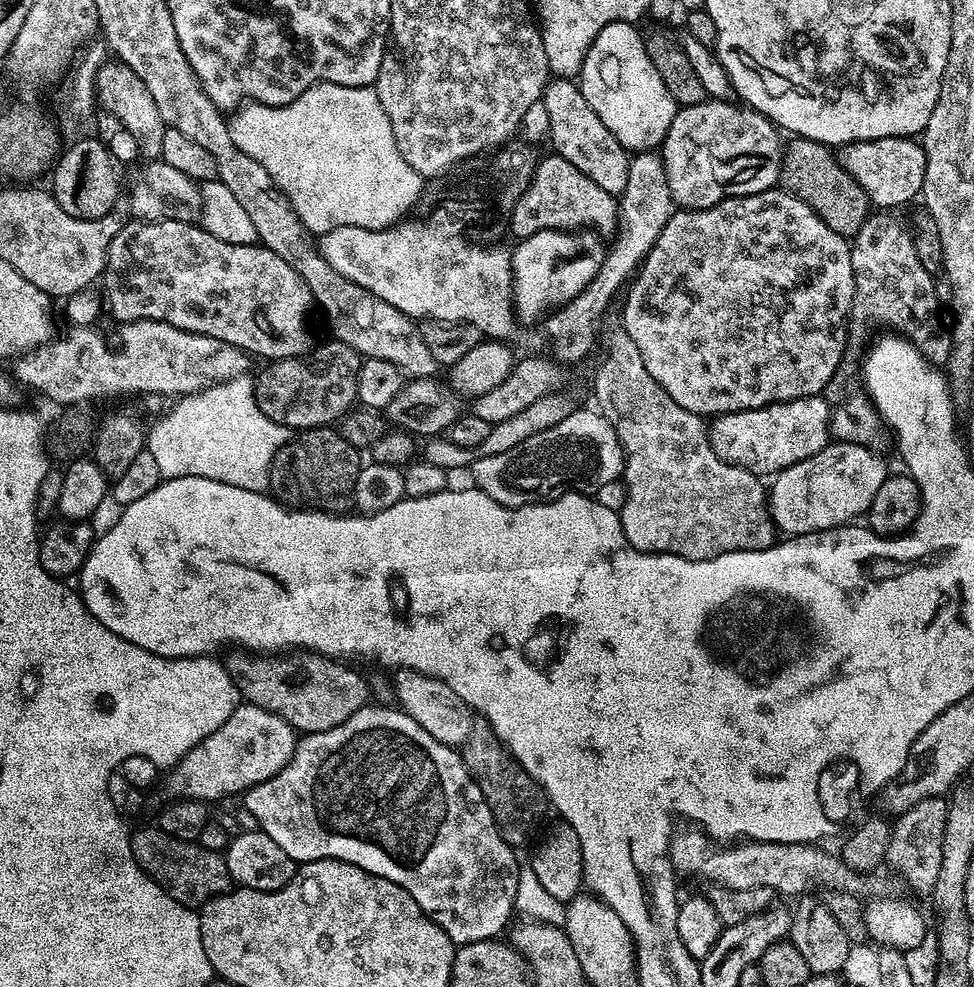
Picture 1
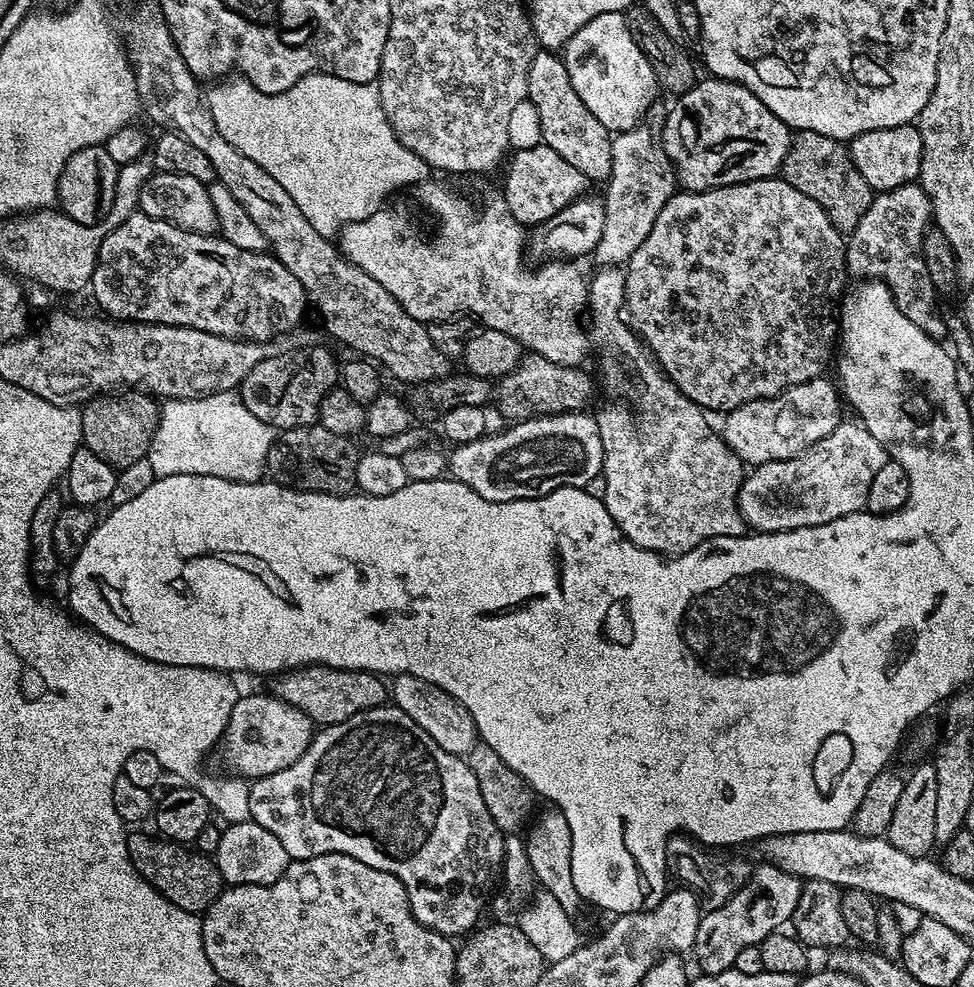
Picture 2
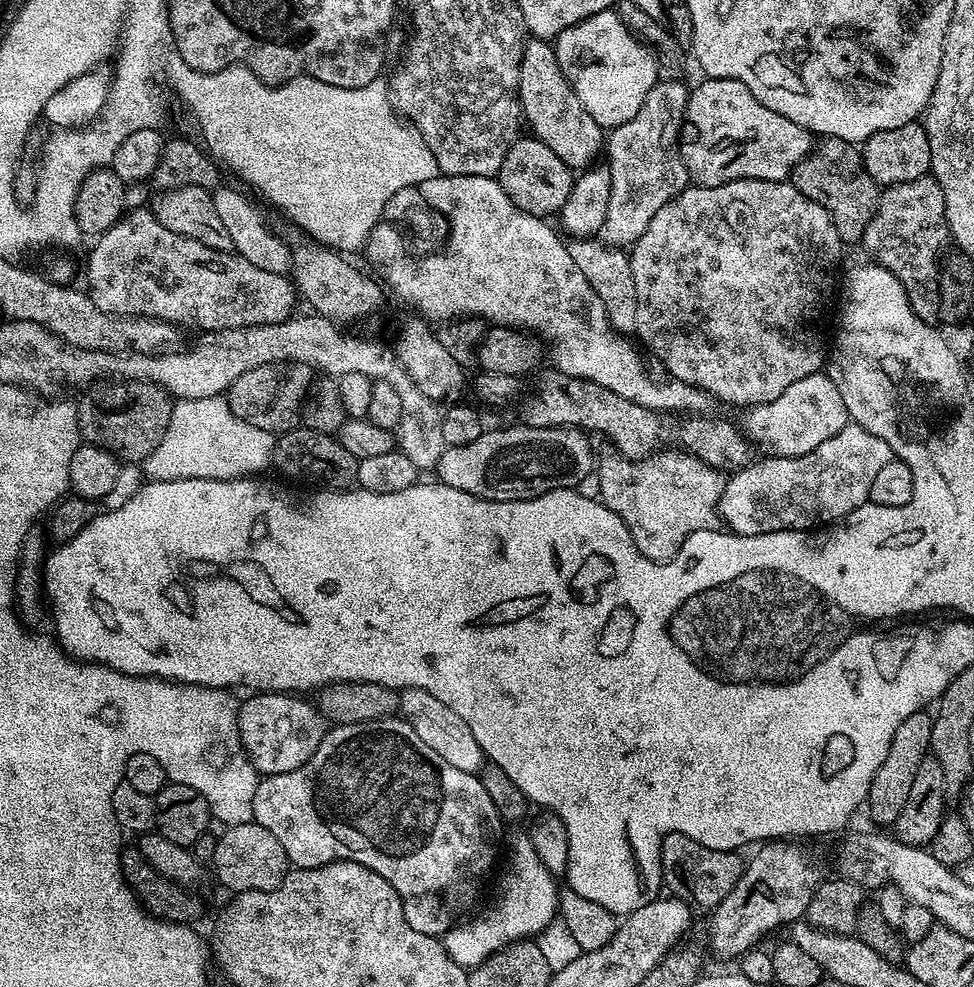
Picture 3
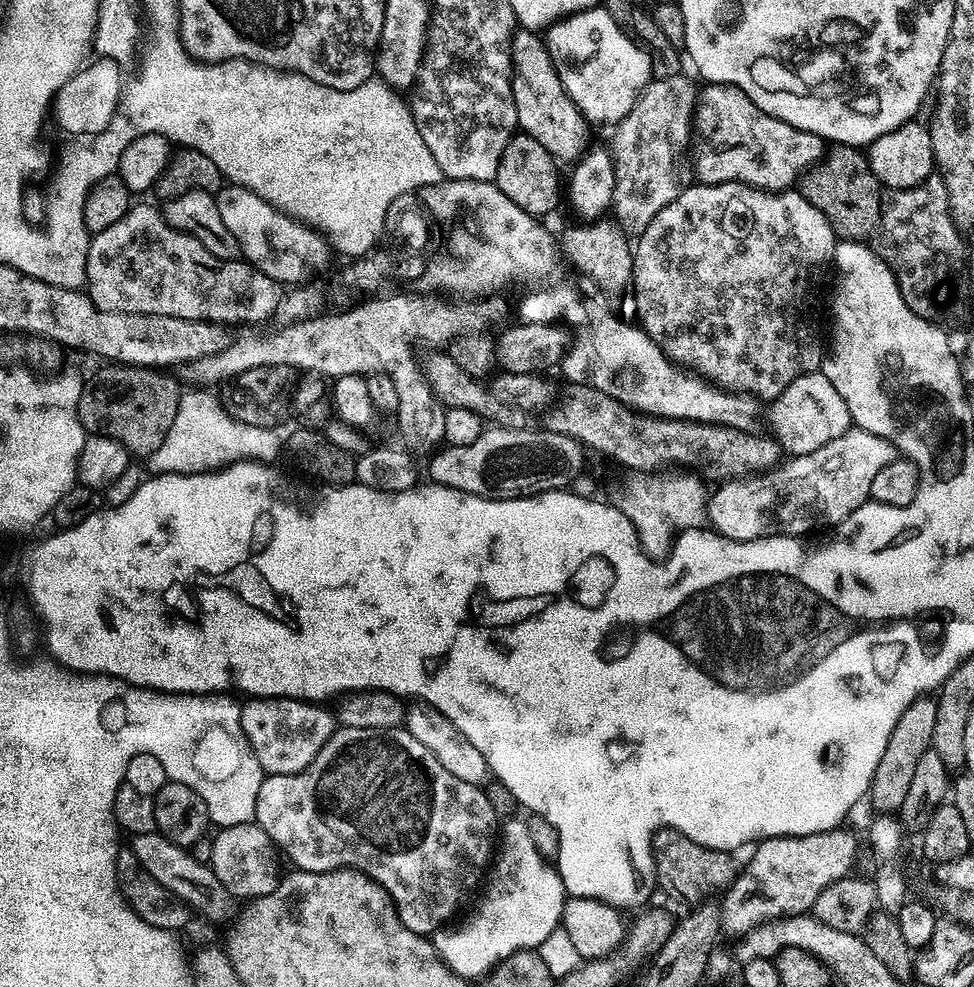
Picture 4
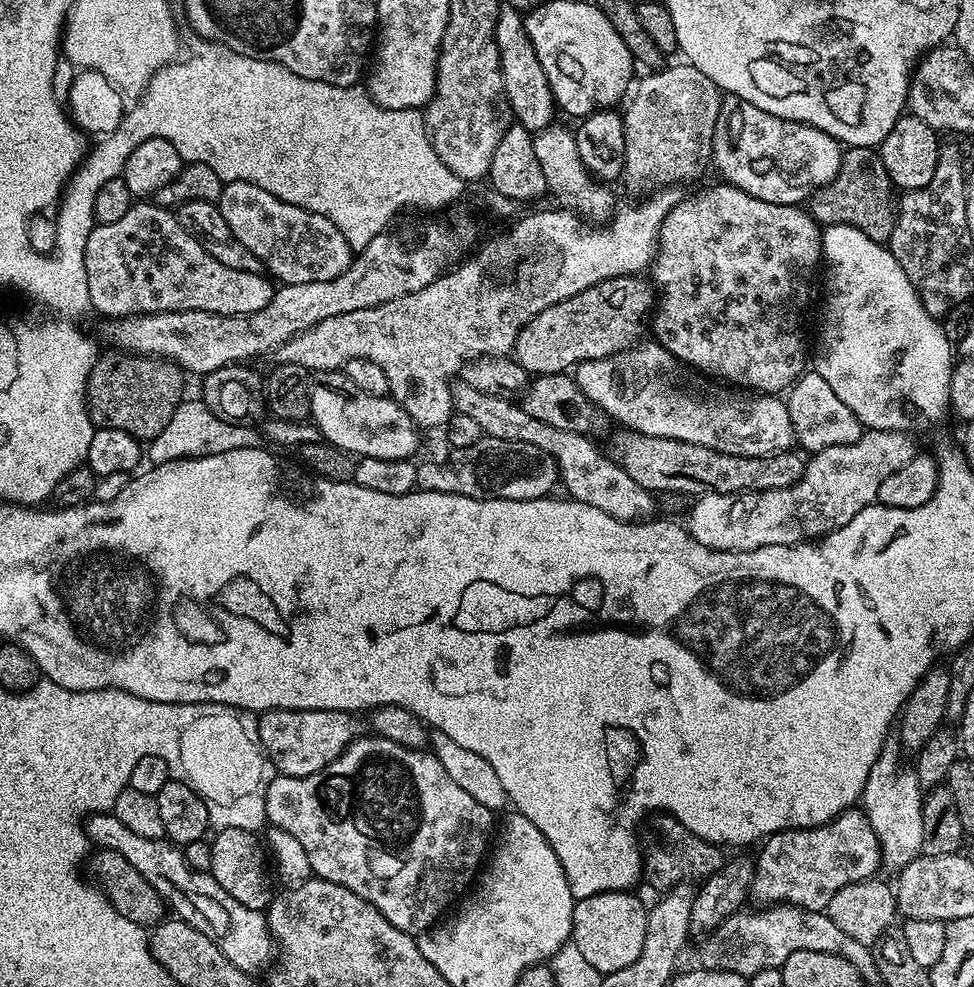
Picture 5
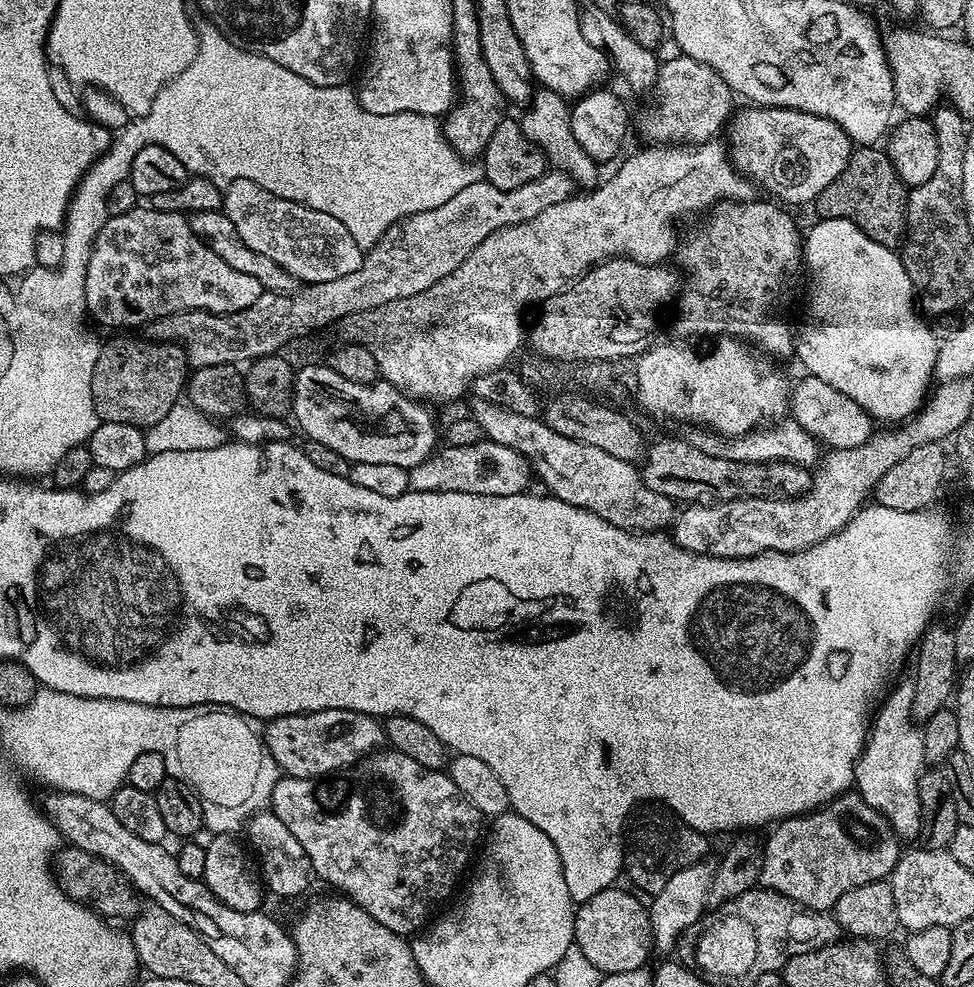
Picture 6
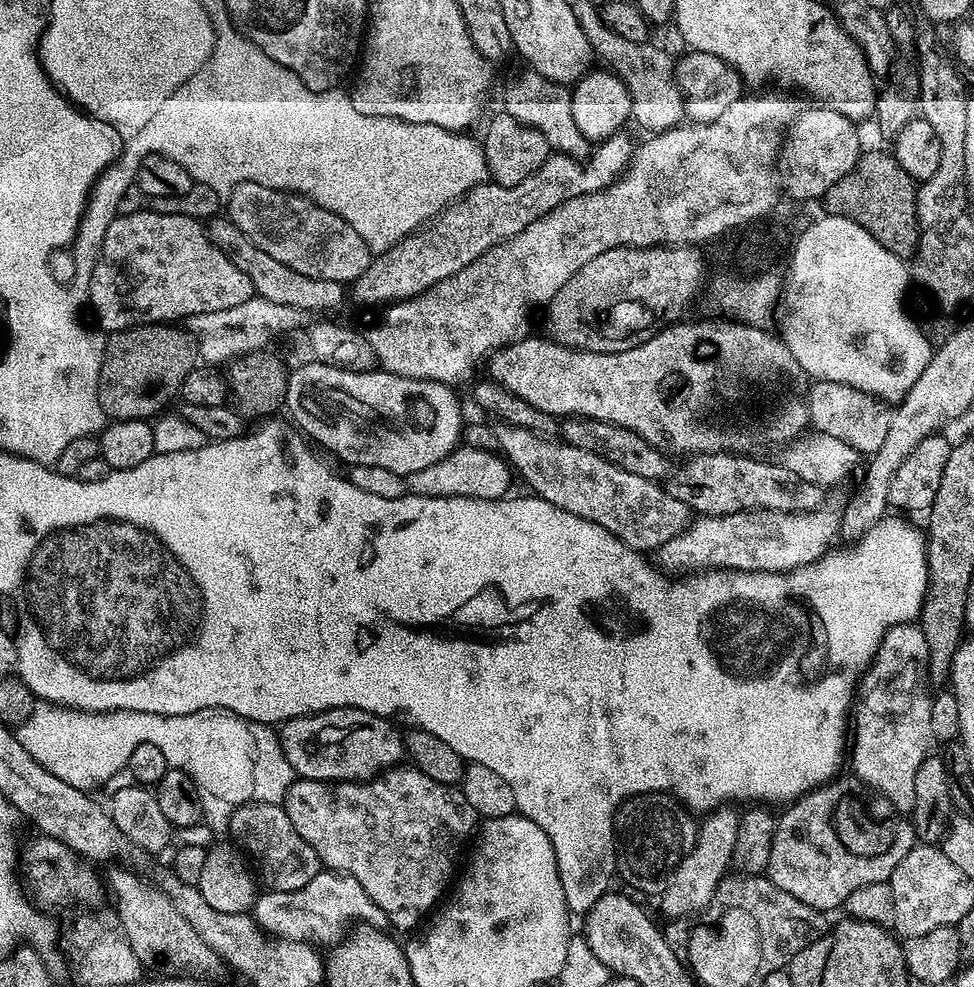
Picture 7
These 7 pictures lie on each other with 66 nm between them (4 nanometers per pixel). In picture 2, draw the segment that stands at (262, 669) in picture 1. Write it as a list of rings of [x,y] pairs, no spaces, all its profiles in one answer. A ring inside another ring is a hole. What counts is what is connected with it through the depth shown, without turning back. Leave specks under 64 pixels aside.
[[[320,664],[277,675],[274,683],[275,695],[290,706],[302,710],[316,726],[346,722],[346,718],[354,718],[354,714],[362,714],[371,708],[383,708],[390,700],[389,685],[376,673],[324,668]]]

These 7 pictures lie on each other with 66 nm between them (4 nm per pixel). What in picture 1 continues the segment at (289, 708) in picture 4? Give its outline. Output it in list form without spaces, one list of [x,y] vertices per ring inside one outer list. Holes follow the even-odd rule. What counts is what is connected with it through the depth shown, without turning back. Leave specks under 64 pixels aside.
[[[247,702],[237,703],[230,718],[226,718],[226,722],[222,726],[218,726],[218,730],[214,730],[214,734],[202,738],[202,742],[194,745],[177,764],[172,765],[167,773],[167,776],[169,775],[168,788],[173,792],[171,794],[173,797],[205,802],[220,800],[223,796],[232,796],[235,792],[243,793],[280,772],[288,764],[288,760],[296,748],[297,739],[296,729],[292,728],[290,722],[286,722],[278,714],[274,714],[270,710],[262,710],[262,706],[254,706]]]

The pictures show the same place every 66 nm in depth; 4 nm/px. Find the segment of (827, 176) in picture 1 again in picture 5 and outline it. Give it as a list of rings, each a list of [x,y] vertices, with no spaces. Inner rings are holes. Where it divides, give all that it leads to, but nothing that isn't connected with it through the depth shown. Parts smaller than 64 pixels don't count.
[[[849,147],[843,153],[840,169],[834,178],[812,193],[810,211],[816,223],[821,226],[849,224],[862,230],[862,234],[872,240],[887,242],[896,221],[892,192],[894,185],[886,174],[886,166],[879,151],[876,148]]]

